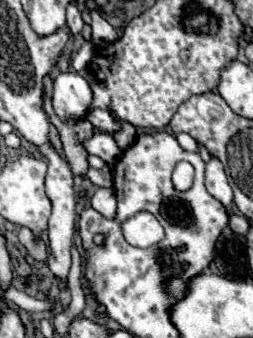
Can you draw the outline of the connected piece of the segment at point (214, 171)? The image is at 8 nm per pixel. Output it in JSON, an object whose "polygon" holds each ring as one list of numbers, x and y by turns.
{"polygon":[[211,158,207,162,207,170,205,170,205,186,207,192,217,198,225,208,229,208,233,204,233,190,227,182,227,174,223,170,223,164,217,158]]}

